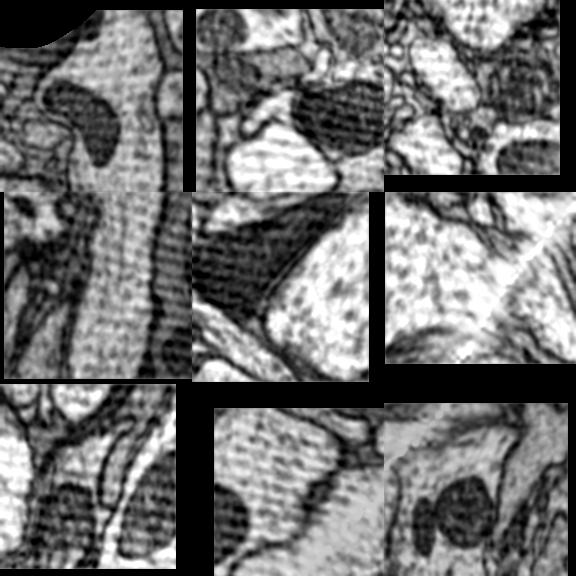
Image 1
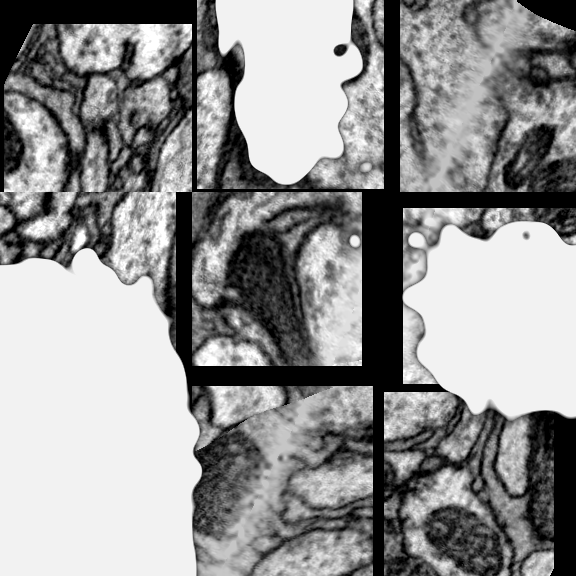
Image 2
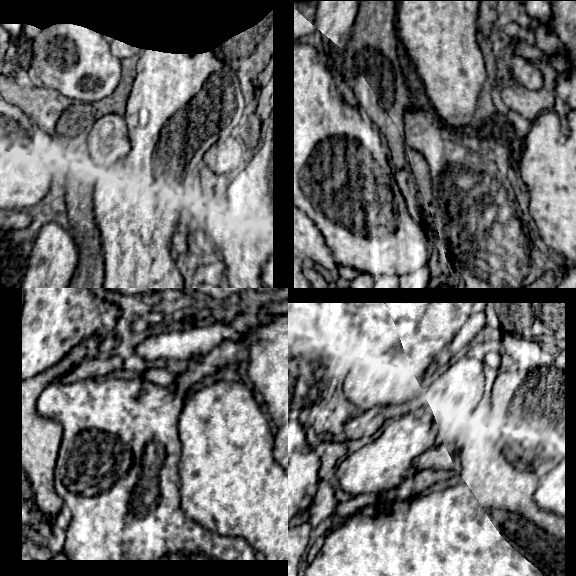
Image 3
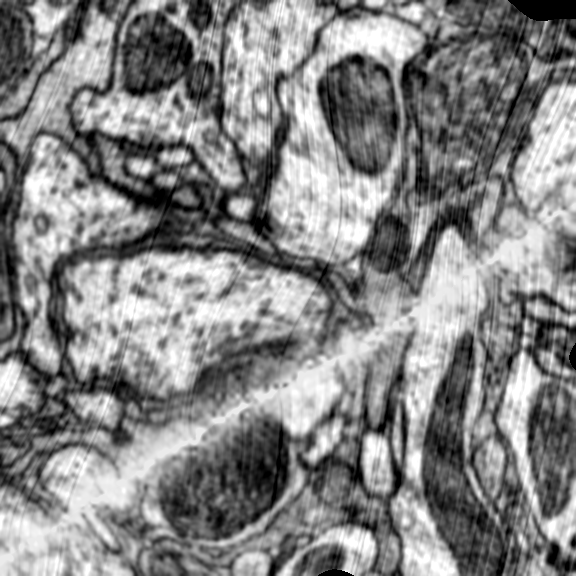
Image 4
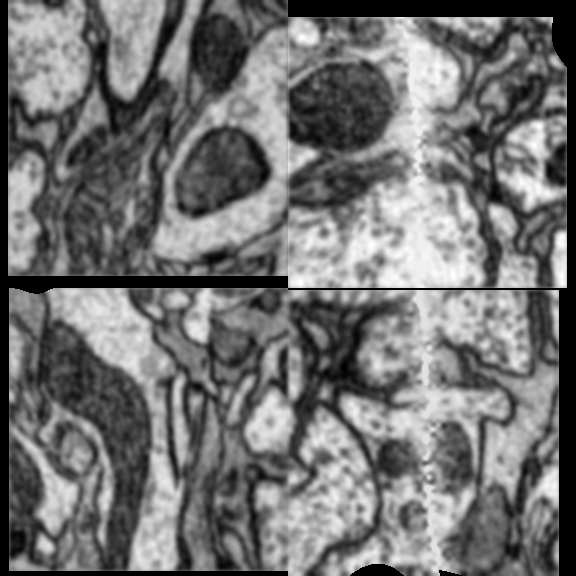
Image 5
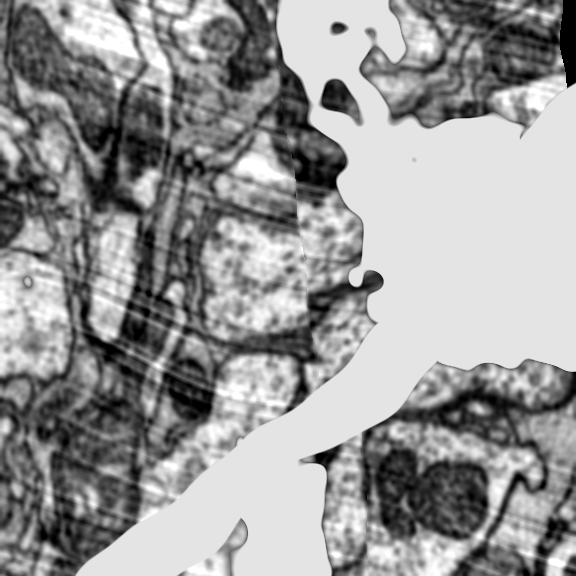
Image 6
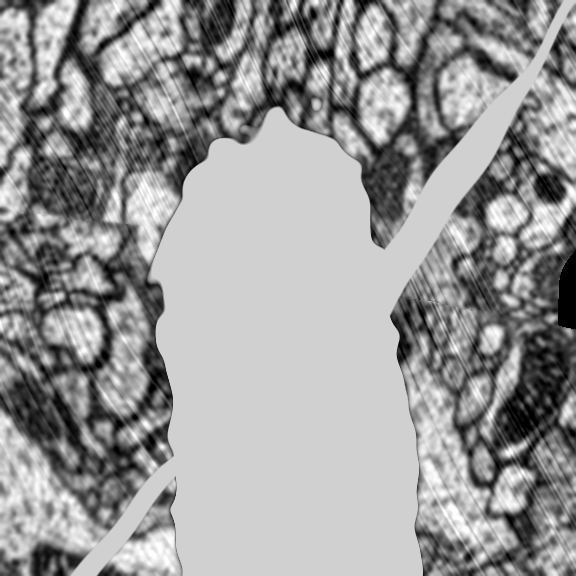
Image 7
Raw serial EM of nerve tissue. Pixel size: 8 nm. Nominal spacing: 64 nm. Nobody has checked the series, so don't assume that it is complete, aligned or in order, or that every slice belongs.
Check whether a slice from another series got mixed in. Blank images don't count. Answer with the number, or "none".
7

